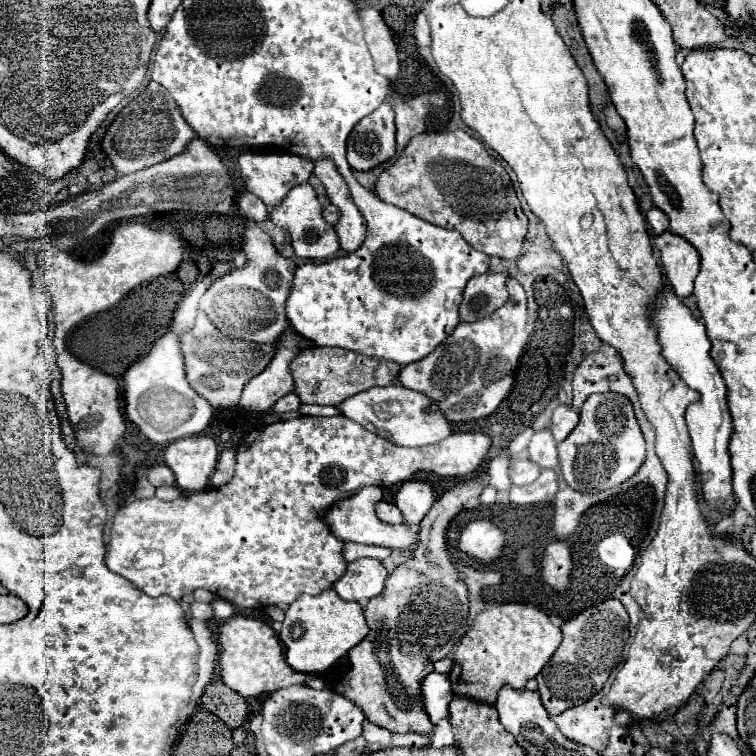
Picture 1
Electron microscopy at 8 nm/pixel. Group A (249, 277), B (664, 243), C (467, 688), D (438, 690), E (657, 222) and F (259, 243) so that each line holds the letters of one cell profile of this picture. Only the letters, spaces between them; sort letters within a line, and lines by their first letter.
A F
B
C
D
E

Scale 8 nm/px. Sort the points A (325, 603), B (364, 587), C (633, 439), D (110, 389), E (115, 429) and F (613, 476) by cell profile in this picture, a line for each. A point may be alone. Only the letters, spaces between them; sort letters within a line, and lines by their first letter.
A
B
C F
D E

